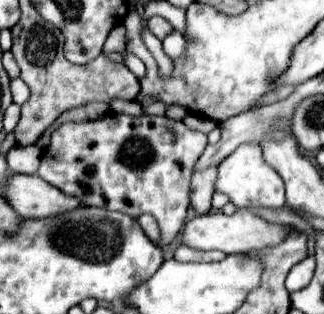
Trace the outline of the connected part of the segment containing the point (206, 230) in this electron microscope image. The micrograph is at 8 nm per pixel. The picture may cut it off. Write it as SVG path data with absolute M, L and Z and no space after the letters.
M237 210L231 216L217 212L217 214L195 216L193 220L189 220L185 224L185 228L181 228L181 232L179 232L179 242L183 246L195 248L195 250L221 250L225 254L241 254L241 252L263 248L263 246L279 244L285 238L287 230L289 230L289 226L269 224L263 218L259 218L247 210Z

